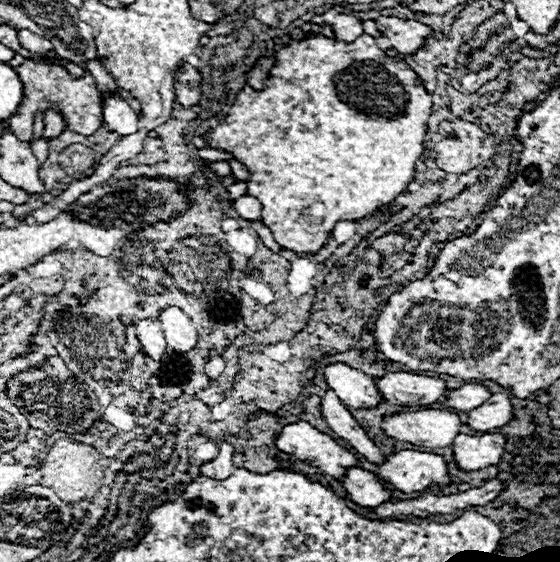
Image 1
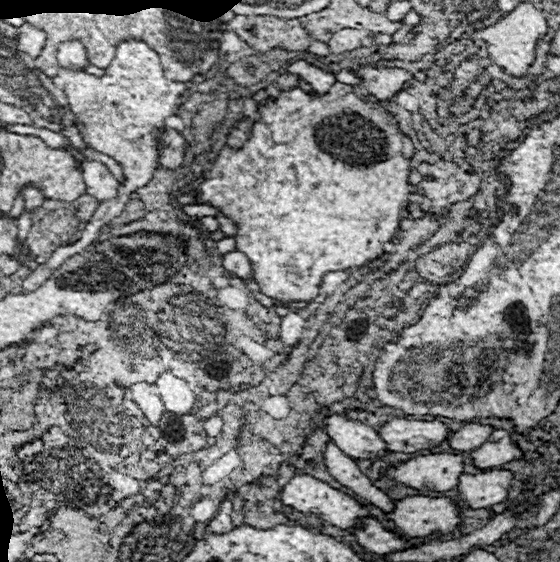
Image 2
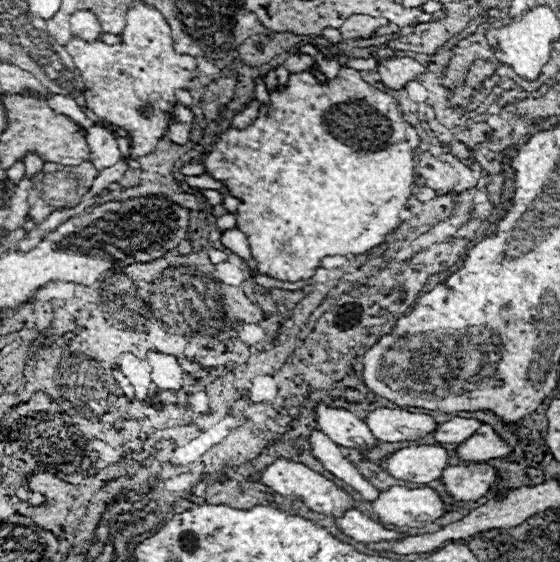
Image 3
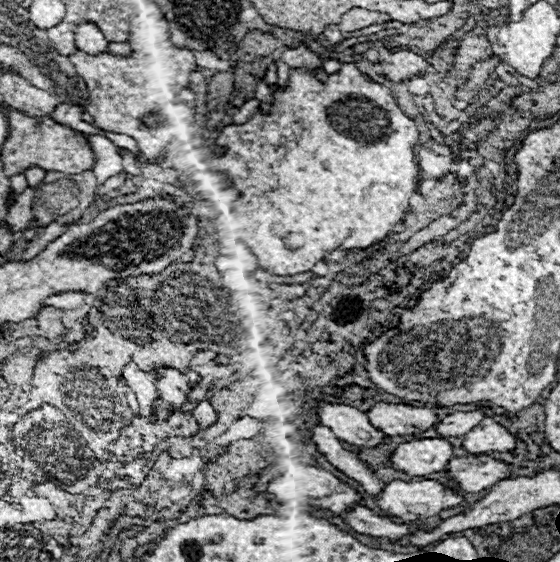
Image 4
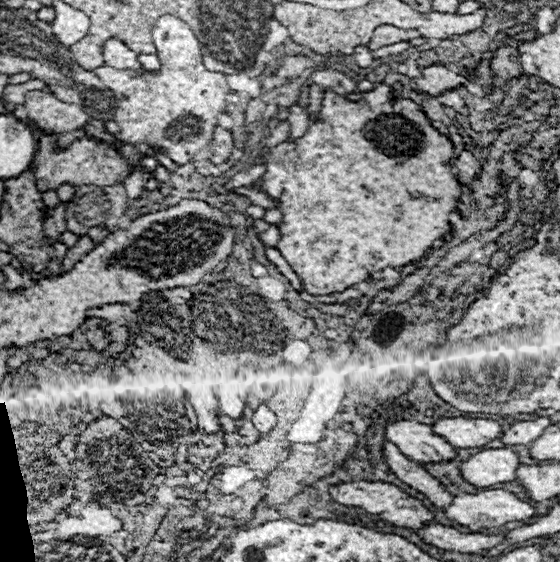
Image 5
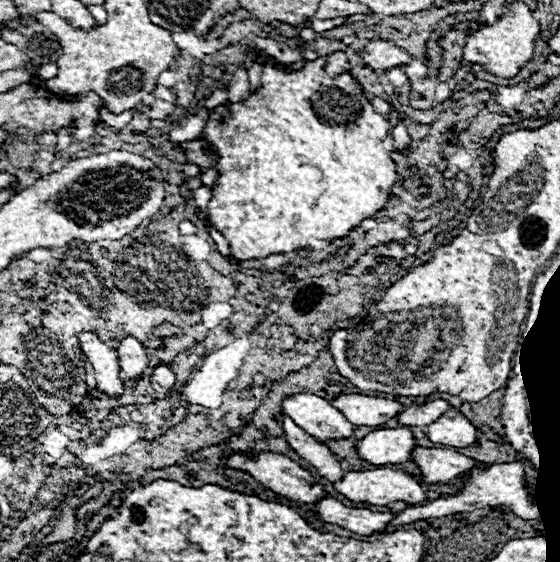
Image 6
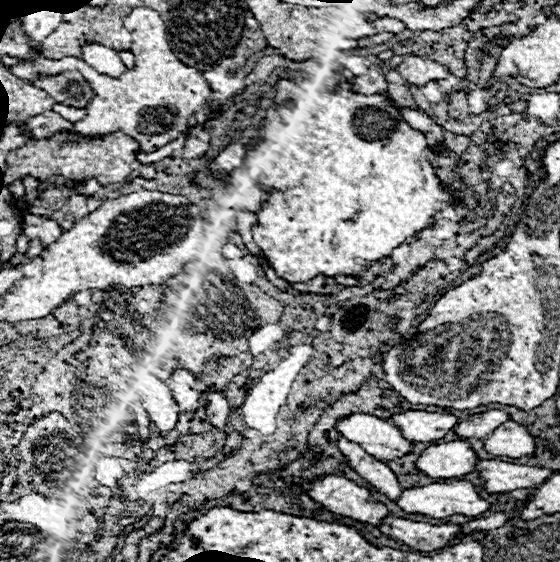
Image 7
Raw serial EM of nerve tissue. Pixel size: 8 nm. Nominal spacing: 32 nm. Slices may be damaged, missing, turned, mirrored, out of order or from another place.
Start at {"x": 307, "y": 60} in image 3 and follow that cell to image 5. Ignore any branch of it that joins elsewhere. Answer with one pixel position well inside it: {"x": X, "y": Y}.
{"x": 329, "y": 80}

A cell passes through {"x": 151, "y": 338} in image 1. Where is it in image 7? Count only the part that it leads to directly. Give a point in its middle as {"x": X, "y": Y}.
{"x": 159, "y": 400}

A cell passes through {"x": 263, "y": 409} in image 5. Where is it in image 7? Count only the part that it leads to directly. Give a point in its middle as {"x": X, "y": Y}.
{"x": 220, "y": 411}

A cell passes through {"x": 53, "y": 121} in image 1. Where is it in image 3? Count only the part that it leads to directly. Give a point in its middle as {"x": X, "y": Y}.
{"x": 33, "y": 164}

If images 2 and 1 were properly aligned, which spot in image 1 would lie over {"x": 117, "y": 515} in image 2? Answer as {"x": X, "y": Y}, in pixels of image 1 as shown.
{"x": 116, "y": 452}

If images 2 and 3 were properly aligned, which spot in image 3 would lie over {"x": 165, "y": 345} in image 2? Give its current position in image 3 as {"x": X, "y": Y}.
{"x": 154, "y": 315}

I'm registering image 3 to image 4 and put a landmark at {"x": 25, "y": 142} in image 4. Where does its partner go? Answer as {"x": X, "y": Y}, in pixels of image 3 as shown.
{"x": 23, "y": 134}

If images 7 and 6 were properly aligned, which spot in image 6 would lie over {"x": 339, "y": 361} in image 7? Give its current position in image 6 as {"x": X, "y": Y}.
{"x": 291, "y": 343}

